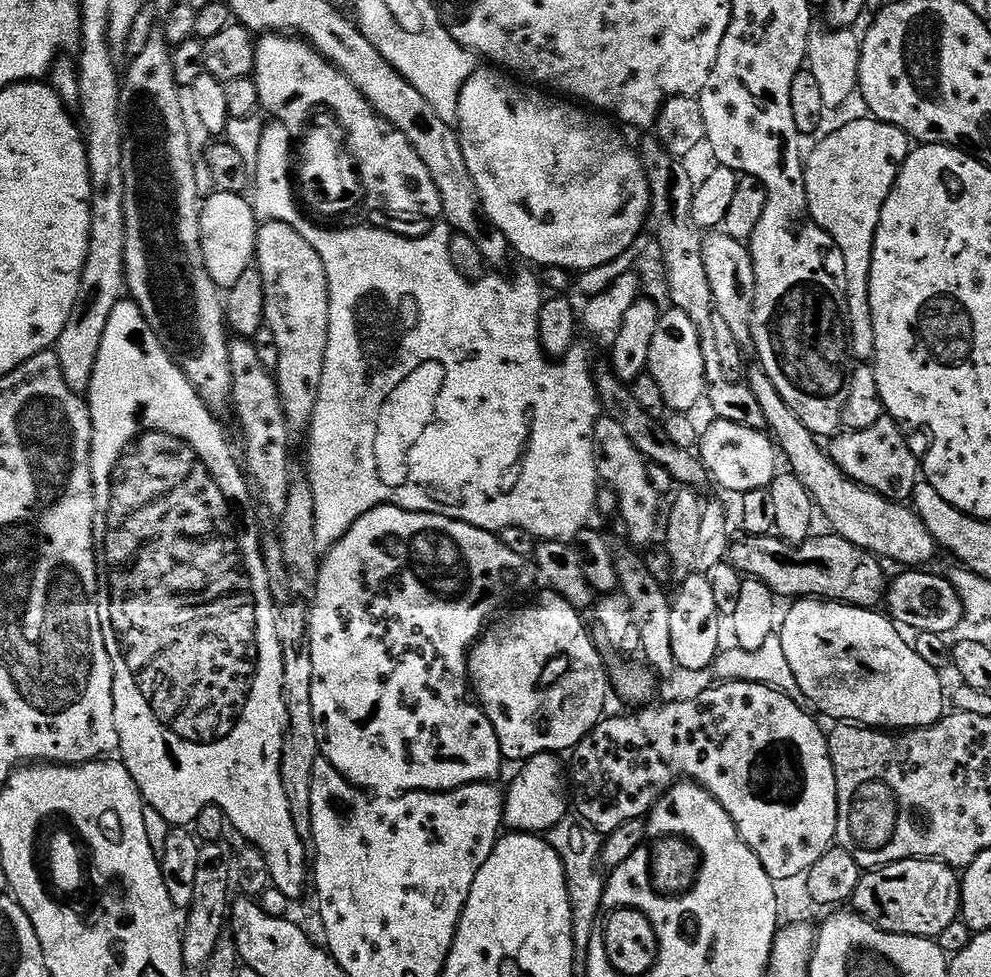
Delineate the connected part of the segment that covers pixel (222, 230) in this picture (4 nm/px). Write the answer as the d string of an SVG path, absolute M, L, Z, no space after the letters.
M213 191L213 196L204 204L200 212L200 256L204 259L204 268L213 280L215 287L220 290L230 290L246 274L246 270L253 267L256 258L256 230L258 217L252 211L252 205L241 193L226 193Z

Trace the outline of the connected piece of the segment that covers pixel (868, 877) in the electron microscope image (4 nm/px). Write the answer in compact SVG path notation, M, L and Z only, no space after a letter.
M909 858L907 860L893 860L891 862L881 863L881 868L876 868L873 872L865 871L858 882L858 890L854 890L850 904L859 915L865 920L871 920L874 926L878 926L884 932L893 932L894 934L902 934L903 936L926 936L929 938L940 938L940 935L957 922L960 916L960 882L961 877L958 875L957 869L951 868L949 864L944 863L939 858Z

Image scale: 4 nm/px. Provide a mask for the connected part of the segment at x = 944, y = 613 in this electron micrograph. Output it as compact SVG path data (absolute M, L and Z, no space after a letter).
M904 570L901 571L901 576L896 576L893 580L891 577L886 588L887 615L897 625L905 629L913 628L913 633L929 632L947 637L948 632L965 623L962 598L947 575L935 576L932 572L924 571L928 570Z

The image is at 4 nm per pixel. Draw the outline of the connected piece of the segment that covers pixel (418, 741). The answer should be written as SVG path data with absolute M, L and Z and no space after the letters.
M379 504L355 520L347 534L333 548L329 548L323 557L316 596L310 605L312 613L308 616L308 660L312 663L312 689L308 692L307 703L314 710L319 755L333 764L357 788L372 794L449 792L451 788L491 781L496 778L492 776L499 774L502 757L498 734L484 709L470 695L468 653L483 636L489 621L497 615L495 612L515 592L530 587L534 581L533 565L528 560L527 564L510 545L503 544L500 539L497 533L487 532L485 528L453 523L452 519L437 519L435 514L406 514L393 504Z

